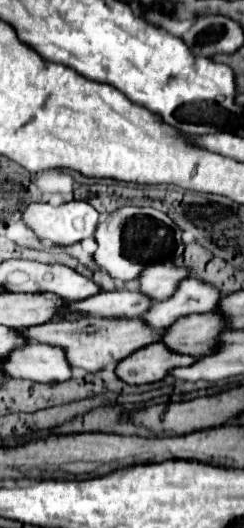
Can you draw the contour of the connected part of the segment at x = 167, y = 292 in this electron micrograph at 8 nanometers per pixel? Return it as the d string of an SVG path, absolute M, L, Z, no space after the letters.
M159 263L143 269L137 279L137 291L143 291L153 301L165 301L175 293L175 287L181 279L185 279L189 269L175 267L173 263Z

